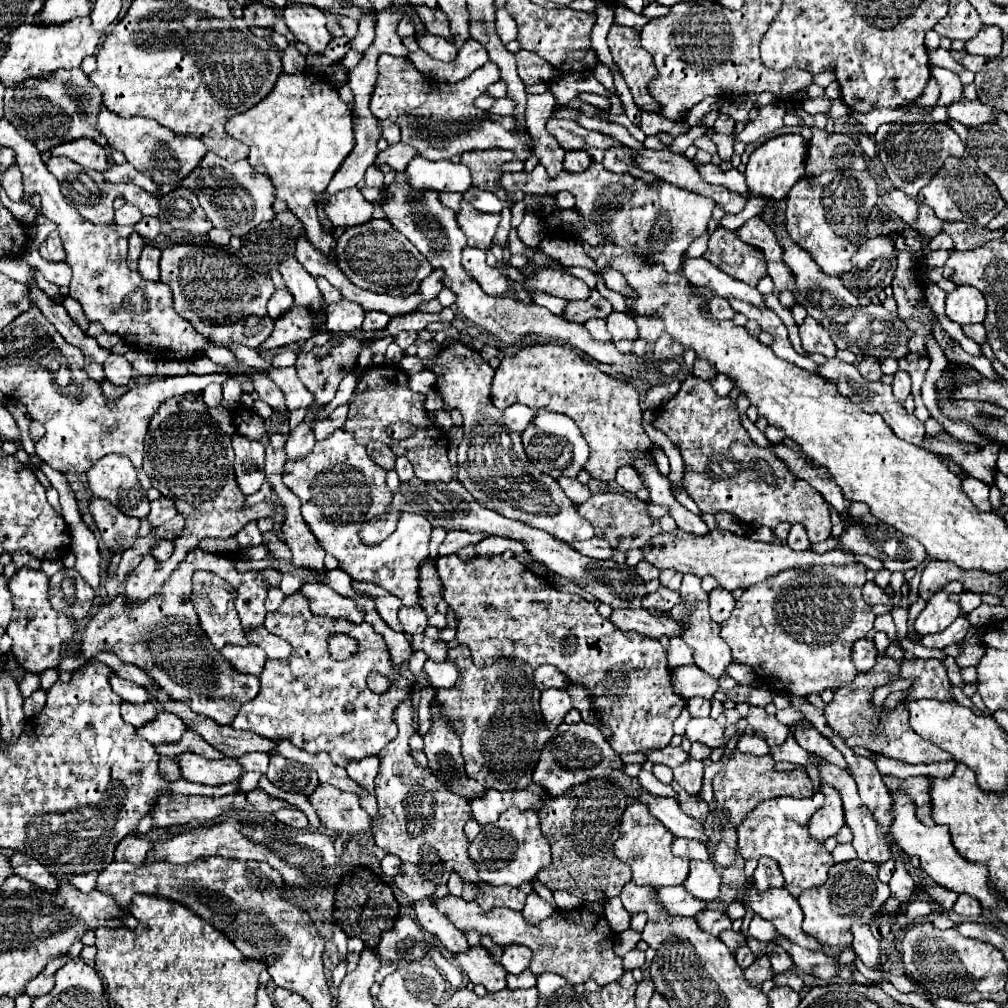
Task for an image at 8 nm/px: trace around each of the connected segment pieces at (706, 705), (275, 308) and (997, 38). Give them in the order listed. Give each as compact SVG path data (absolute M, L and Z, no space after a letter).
M689 698L687 702L689 702L691 716L697 716L697 718L709 716L709 712L711 712L711 700L707 700L707 698Z
M279 288L279 290L275 290L273 296L269 298L269 304L267 304L269 316L271 316L273 320L277 320L289 306L293 306L293 296L291 296L291 292L289 292L287 288Z
M983 26L979 34L965 44L965 52L983 58L997 58L1001 54L1001 44L1003 44L1001 30L995 26Z

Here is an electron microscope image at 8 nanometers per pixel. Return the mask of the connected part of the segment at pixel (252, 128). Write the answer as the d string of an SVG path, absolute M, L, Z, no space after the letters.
M311 70L297 72L297 74L281 74L275 82L275 88L269 92L267 98L263 98L255 108L249 108L247 112L233 116L227 126L227 134L235 140L241 140L249 146L249 164L263 176L267 176L275 186L275 196L285 200L289 204L289 210L301 220L307 238L311 244L323 252L325 256L335 254L337 240L331 230L323 230L323 224L317 216L317 206L313 206L313 196L319 192L325 192L327 184L331 182L333 174L339 170L343 160L349 156L349 152L355 146L353 138L353 112L347 104L341 102L339 90L333 88L321 74L315 74Z

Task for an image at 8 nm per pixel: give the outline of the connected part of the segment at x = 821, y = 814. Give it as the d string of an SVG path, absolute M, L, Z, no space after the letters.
M821 784L821 792L825 794L825 804L811 818L811 836L815 836L819 842L825 842L829 836L839 832L845 820L839 792L829 784Z

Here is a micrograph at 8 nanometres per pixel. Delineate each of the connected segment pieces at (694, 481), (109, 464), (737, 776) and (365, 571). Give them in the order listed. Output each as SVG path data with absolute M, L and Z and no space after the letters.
M695 376L681 384L681 390L655 412L653 420L653 426L679 448L685 464L681 488L687 490L701 512L729 512L749 526L769 526L771 530L779 522L801 524L811 544L827 540L831 536L831 532L825 532L831 526L827 502L809 484L795 480L779 460L765 462L765 450L759 450L745 428L735 424L741 424L735 402L717 396L709 382Z
M107 454L97 460L87 472L93 496L107 498L123 514L145 518L149 512L147 492L137 480L137 472L123 454Z
M737 752L717 772L717 776L715 776L715 808L717 808L715 814L725 824L723 838L715 848L715 862L719 866L729 866L735 858L739 820L743 820L743 816L747 812L751 812L751 808L755 808L755 804L759 804L763 800L769 800L769 798L775 798L775 796L793 796L793 798L813 796L811 780L805 774L805 770L803 768L793 768L793 770L787 770L787 772L779 772L779 770L775 770L775 760L771 758L771 754L753 756L753 754Z
M335 430L329 438L317 442L309 456L287 460L283 482L301 500L305 522L323 550L339 560L341 570L355 580L385 588L395 594L403 606L415 606L419 602L419 566L429 556L433 526L423 520L423 516L403 512L395 532L381 544L367 546L359 540L361 524L385 514L391 504L391 490L385 484L385 474L387 472L369 458L365 446L355 442L351 432Z

